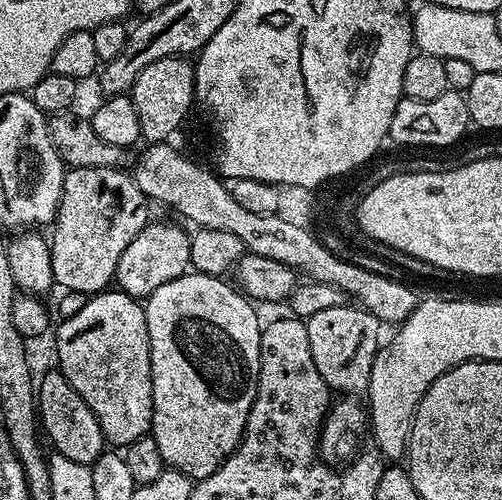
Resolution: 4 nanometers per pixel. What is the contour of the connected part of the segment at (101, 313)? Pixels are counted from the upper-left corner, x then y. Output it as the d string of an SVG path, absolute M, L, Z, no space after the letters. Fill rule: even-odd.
M106 289L88 296L86 304L77 309L74 315L60 320L61 328L56 328L58 345L57 366L61 375L87 401L91 413L103 429L106 444L123 449L131 441L150 434L153 426L153 374L151 373L151 353L145 308L120 289Z

